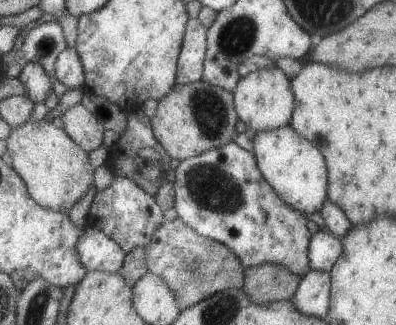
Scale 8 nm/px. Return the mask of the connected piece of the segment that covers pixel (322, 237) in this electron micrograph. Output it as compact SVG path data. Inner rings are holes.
M325 229L311 236L308 250L311 268L330 272L334 263L342 256L343 245Z

